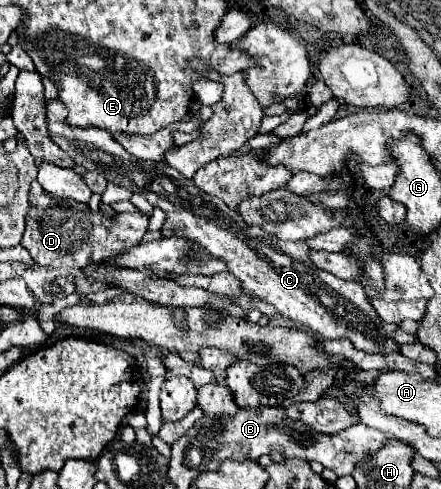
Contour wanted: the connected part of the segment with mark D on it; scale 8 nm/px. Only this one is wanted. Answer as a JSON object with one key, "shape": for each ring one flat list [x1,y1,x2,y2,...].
{"shape":[[38,182,30,186,30,210,26,214,26,230,22,236,22,246,30,252,32,260,42,266,70,266,86,268,102,262,130,246,142,242,148,230,148,216,144,214,116,214,112,218,104,216,100,210,90,210,88,204,74,206,66,200,56,200,48,196]]}

